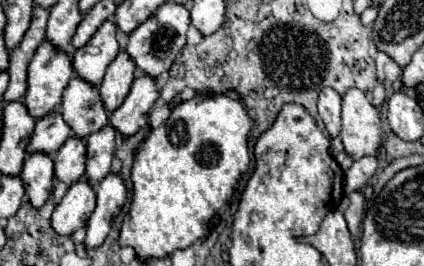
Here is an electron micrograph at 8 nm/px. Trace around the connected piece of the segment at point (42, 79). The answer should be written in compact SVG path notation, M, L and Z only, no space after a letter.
M42 42L28 66L28 90L24 104L34 120L50 114L62 100L62 92L74 70L66 52L54 50L50 42Z

